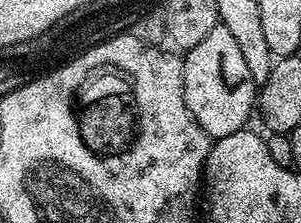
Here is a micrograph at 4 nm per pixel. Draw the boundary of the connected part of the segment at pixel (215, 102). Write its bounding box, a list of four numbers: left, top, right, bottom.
[183,26,259,140]

